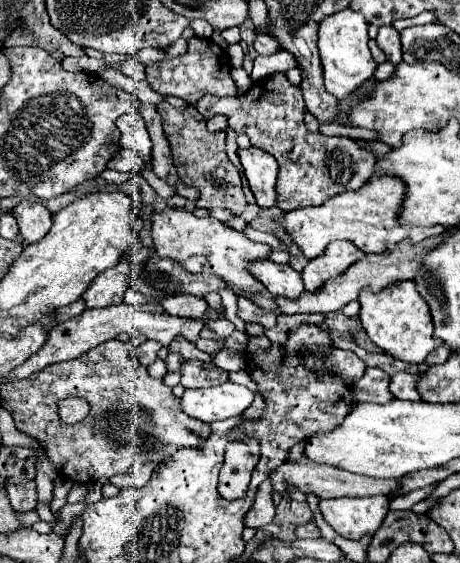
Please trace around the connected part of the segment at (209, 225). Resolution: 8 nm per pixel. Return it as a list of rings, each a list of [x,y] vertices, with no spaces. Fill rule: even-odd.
[[[167,208],[161,214],[153,214],[153,246],[161,258],[177,260],[187,272],[193,274],[215,274],[227,284],[241,288],[245,294],[265,292],[261,280],[249,272],[249,264],[259,260],[269,260],[273,248],[261,242],[249,240],[243,232],[229,228],[215,218],[197,218],[187,210]]]

